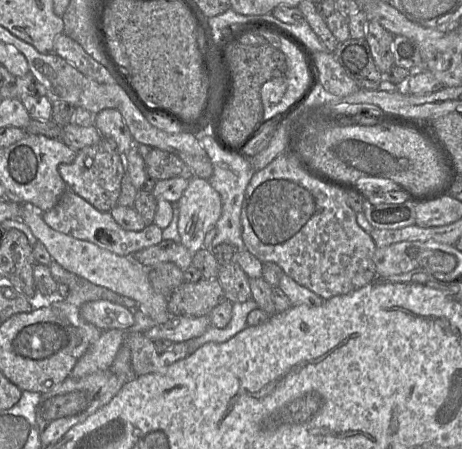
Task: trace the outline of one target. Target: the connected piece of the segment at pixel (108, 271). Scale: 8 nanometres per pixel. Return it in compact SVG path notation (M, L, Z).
M20 204L20 220L30 228L35 238L45 246L53 261L95 285L105 287L119 295L135 300L139 304L139 309L149 316L156 325L164 324L171 318L168 311L169 296L157 292L152 287L149 280L149 269L145 268L132 256L116 255L94 243L76 239L52 229L45 223L42 214L33 204Z

